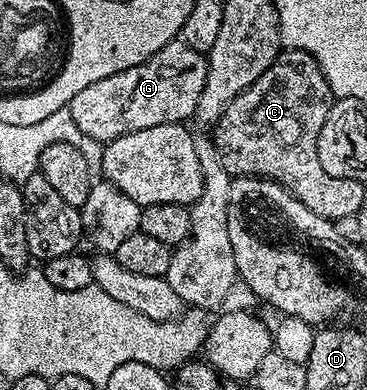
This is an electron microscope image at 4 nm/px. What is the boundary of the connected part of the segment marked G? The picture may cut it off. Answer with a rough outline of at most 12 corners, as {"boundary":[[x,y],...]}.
{"boundary":[[170,40],[85,86],[74,131],[106,142],[190,121],[206,55]]}

